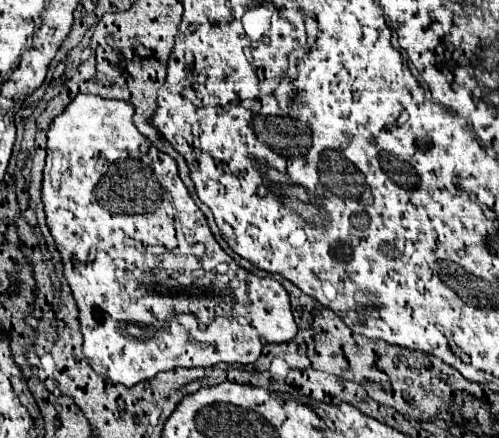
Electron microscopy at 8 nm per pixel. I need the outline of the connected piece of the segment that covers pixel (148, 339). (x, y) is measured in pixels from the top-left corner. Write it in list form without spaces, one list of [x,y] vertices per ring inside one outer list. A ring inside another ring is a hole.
[[[78,94],[60,116],[56,116],[48,128],[48,142],[46,142],[46,166],[42,174],[42,204],[46,212],[46,224],[50,228],[50,234],[56,242],[56,248],[62,258],[64,266],[64,278],[72,290],[72,296],[78,306],[78,322],[80,322],[80,332],[84,336],[82,344],[82,354],[90,362],[96,374],[102,374],[110,378],[112,382],[120,382],[124,386],[134,386],[142,380],[154,378],[162,370],[172,370],[172,368],[194,368],[194,367],[211,367],[218,362],[226,364],[254,364],[268,342],[288,342],[296,336],[298,328],[292,318],[290,310],[290,298],[288,292],[276,282],[274,278],[258,278],[244,268],[240,268],[214,240],[208,222],[200,208],[194,204],[190,198],[186,186],[182,184],[178,176],[176,162],[168,156],[162,154],[158,148],[150,144],[146,136],[138,132],[138,128],[132,122],[134,116],[134,106],[124,100],[108,100],[92,94]],[[194,248],[204,250],[200,258],[194,256]],[[140,280],[142,280],[142,292],[144,292],[144,280],[150,284],[146,286],[146,292],[150,292],[146,298],[138,296],[140,292]],[[194,302],[202,304],[202,316],[194,316]]]

